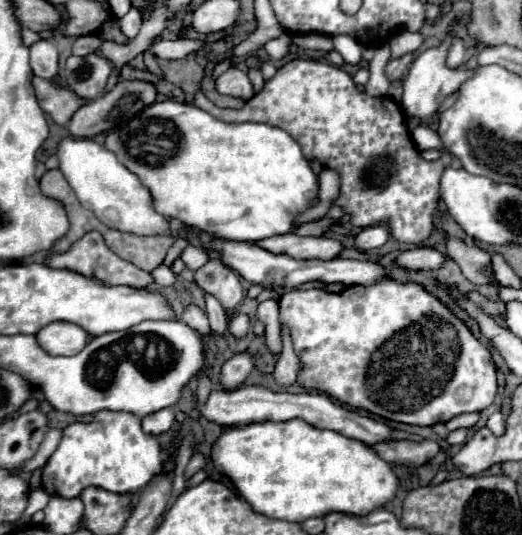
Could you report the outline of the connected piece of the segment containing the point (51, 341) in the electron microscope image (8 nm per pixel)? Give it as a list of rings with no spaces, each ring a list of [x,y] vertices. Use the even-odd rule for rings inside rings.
[[[52,322],[44,326],[38,334],[38,344],[54,356],[74,356],[84,350],[90,334],[70,322]]]

